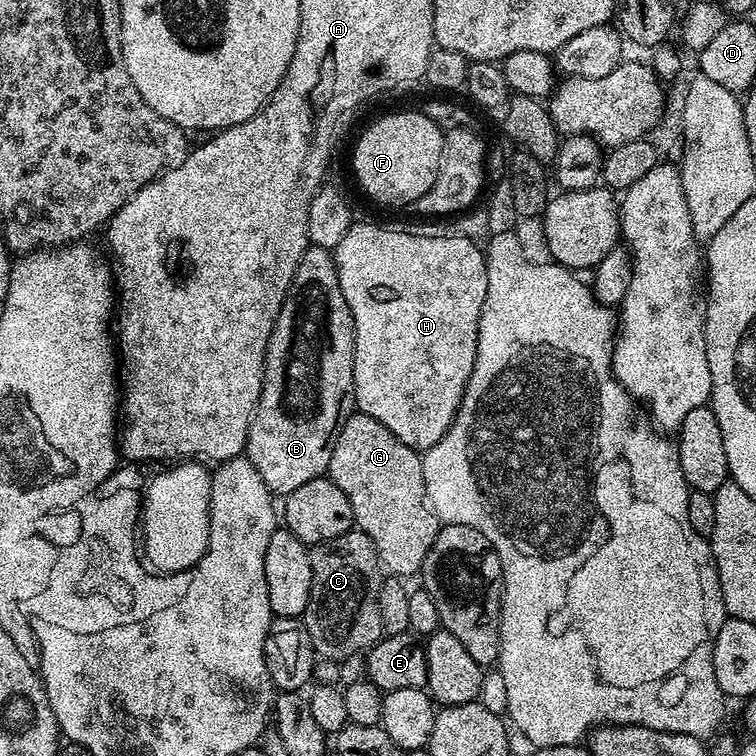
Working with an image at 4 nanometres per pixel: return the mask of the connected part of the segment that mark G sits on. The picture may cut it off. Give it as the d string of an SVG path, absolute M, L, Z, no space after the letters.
M356 410L346 418L334 442L326 476L350 498L355 527L374 542L381 565L399 578L417 575L442 527L428 505L421 453L395 438L382 422Z

